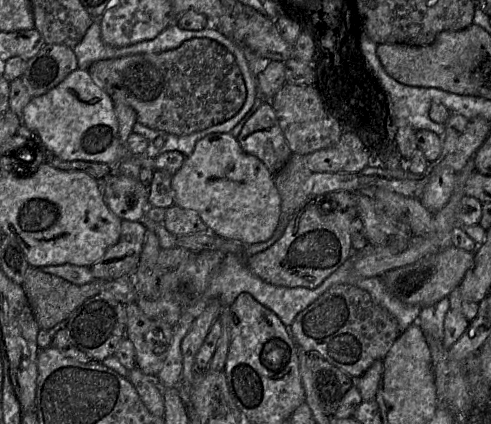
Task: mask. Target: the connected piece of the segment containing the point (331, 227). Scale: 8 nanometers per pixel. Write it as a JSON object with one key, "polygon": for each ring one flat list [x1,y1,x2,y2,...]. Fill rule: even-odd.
{"polygon":[[335,191,309,197,290,218,283,235,268,249,247,258,247,266,269,284,315,289,352,255,350,225,356,217,355,192]]}

